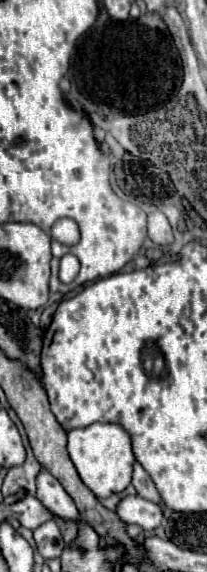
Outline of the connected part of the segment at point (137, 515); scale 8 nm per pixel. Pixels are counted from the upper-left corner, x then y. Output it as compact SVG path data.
M138 495L134 497L126 497L120 501L116 513L120 515L120 519L124 523L136 523L140 525L144 531L152 531L156 527L160 527L160 523L164 521L164 515L162 515L162 507L152 503L152 501L146 501Z

